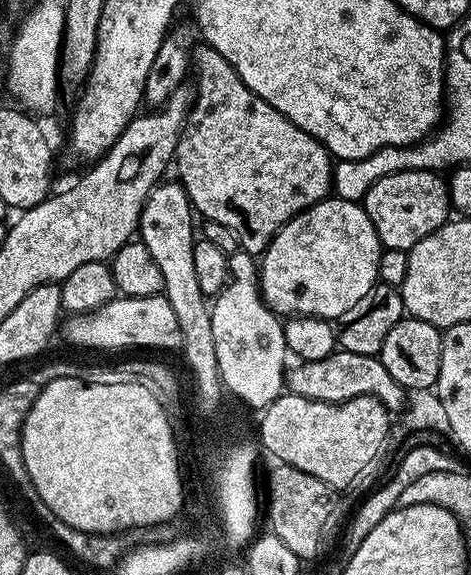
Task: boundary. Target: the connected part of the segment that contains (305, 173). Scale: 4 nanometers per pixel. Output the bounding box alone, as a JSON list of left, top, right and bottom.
[173,43,333,255]

